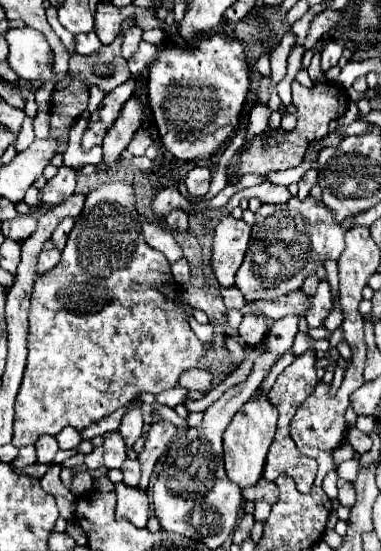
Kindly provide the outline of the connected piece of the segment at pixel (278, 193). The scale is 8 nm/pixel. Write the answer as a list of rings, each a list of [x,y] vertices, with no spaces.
[[[263,183],[263,185],[255,185],[255,187],[249,187],[249,189],[241,189],[237,191],[227,207],[223,209],[223,213],[231,213],[235,209],[235,205],[239,205],[241,199],[259,199],[261,203],[273,203],[273,205],[281,205],[281,203],[287,203],[291,199],[291,193],[287,191],[287,187],[279,187],[279,185],[271,185],[271,183]]]

